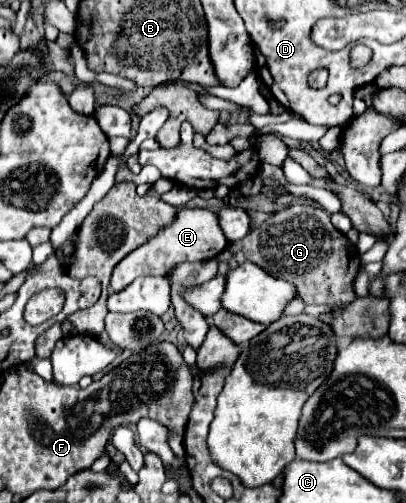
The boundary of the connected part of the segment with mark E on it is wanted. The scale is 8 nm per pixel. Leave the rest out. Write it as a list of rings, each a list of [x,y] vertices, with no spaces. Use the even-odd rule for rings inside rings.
[[[181,208],[177,210],[177,216],[171,224],[163,226],[159,234],[155,234],[151,240],[129,252],[113,270],[111,276],[111,288],[121,290],[129,286],[139,276],[169,276],[171,270],[175,270],[183,262],[199,262],[207,258],[215,258],[219,252],[223,252],[227,246],[227,240],[217,228],[217,218],[211,210],[201,208]]]

